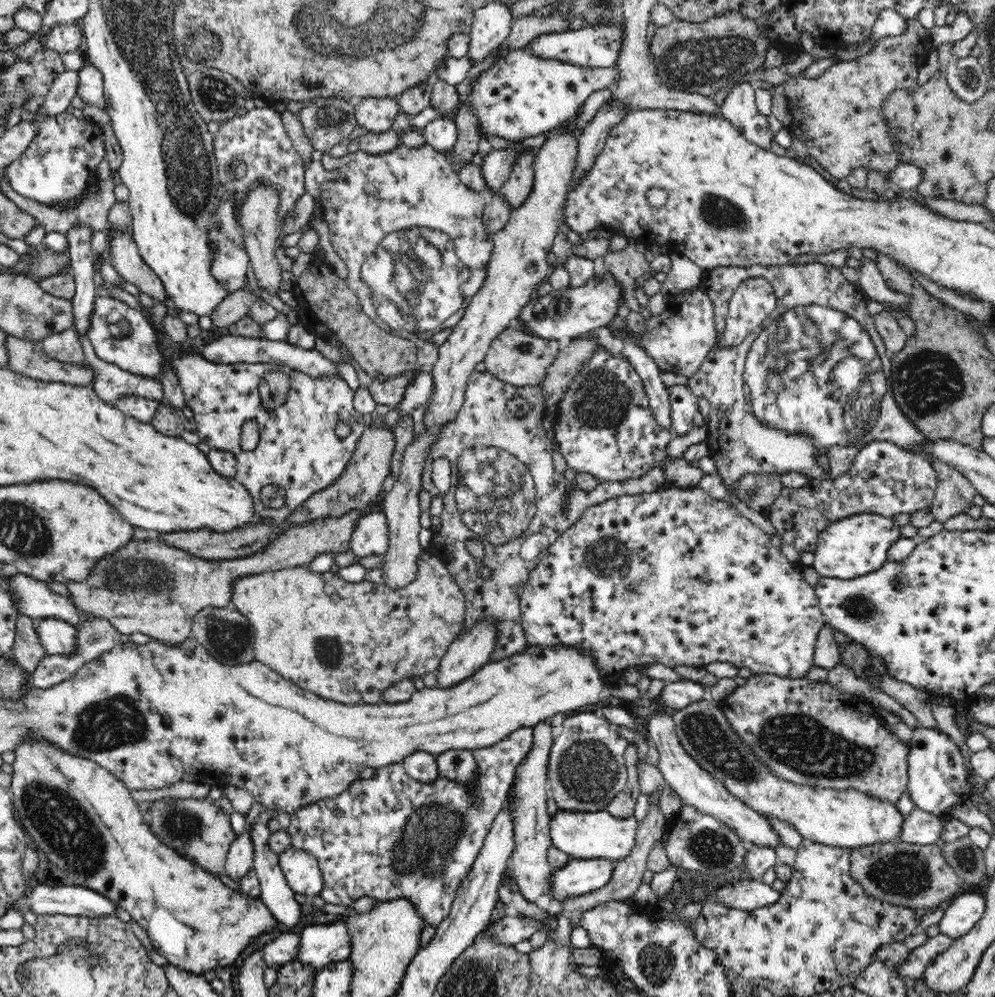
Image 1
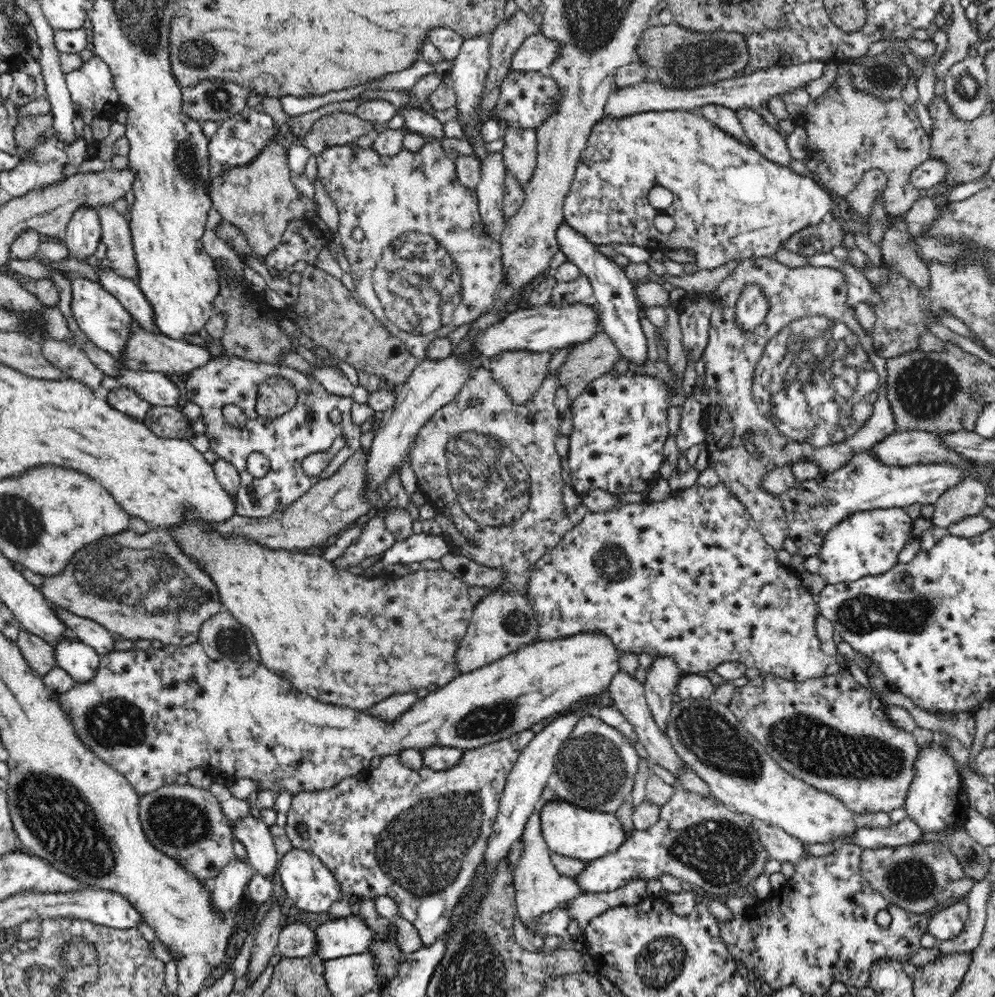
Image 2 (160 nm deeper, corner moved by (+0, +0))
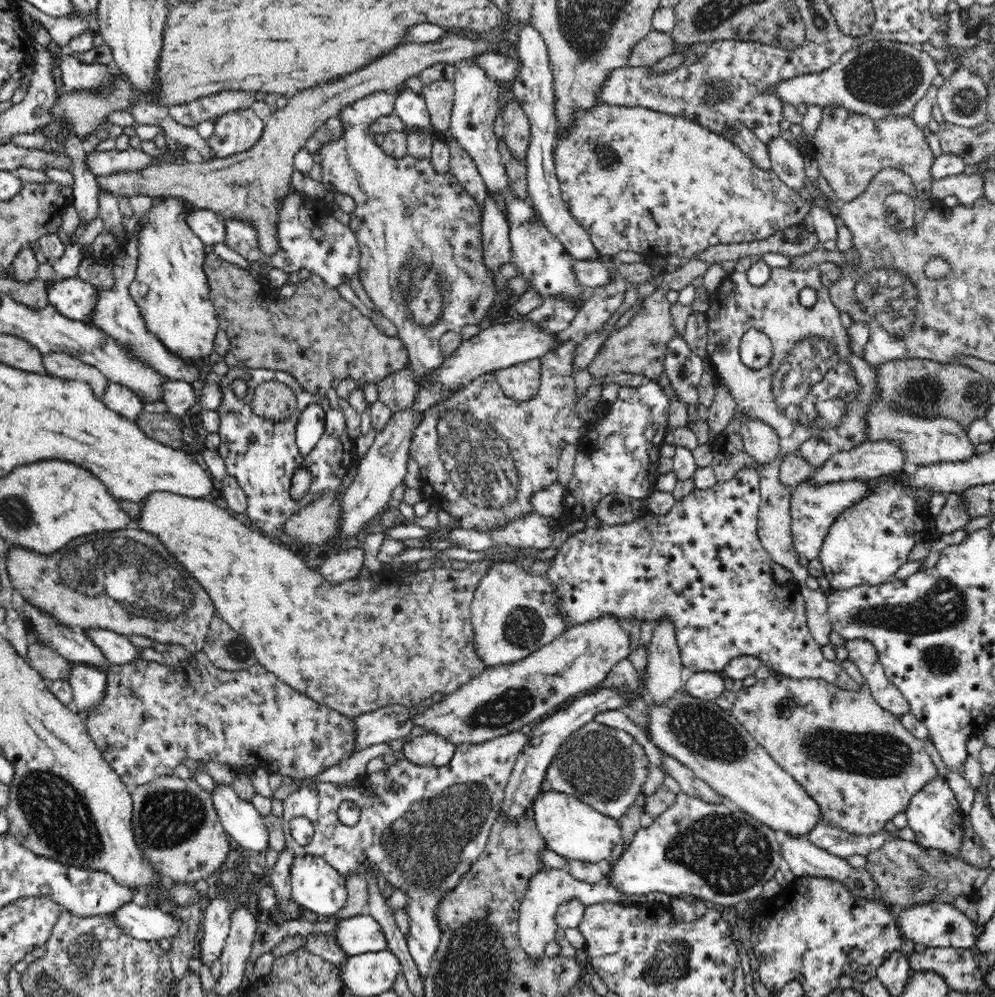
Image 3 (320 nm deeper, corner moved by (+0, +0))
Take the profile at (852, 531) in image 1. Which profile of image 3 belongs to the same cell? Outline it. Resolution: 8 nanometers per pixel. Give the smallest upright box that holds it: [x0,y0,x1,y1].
[819,475,931,590]

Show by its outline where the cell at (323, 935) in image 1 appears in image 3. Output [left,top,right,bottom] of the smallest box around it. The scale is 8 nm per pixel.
[334,913,388,956]

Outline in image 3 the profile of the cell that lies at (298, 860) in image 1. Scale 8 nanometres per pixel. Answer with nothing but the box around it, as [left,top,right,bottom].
[291,855,347,919]

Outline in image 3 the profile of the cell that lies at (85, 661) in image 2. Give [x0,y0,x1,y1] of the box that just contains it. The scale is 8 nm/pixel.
[69,665,107,716]

